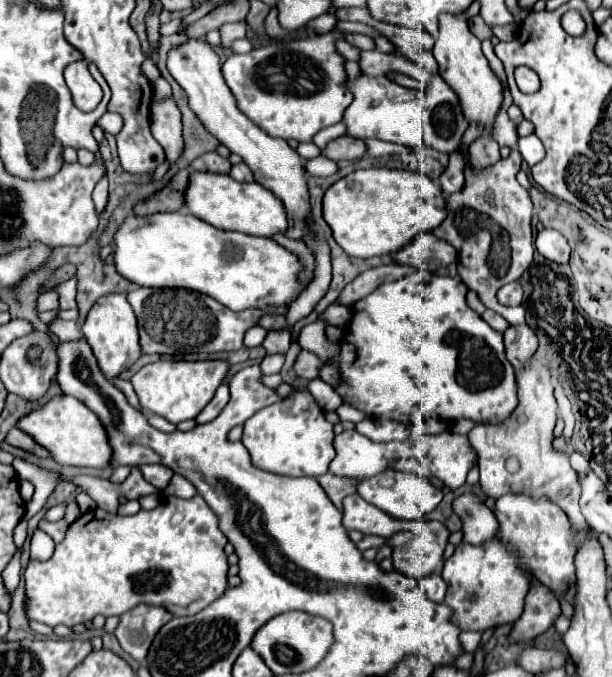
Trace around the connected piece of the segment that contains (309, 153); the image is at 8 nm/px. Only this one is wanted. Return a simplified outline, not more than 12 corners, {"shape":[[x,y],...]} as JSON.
{"shape":[[301,143],[297,153],[301,159],[313,159],[321,155],[315,143]]}

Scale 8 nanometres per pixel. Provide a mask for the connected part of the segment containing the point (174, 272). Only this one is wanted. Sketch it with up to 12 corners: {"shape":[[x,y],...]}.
{"shape":[[191,213],[129,215],[113,263],[231,311],[291,305],[299,259]]}

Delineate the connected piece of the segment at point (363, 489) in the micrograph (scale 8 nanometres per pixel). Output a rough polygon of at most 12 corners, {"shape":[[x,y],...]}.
{"shape":[[383,471],[357,493],[395,519],[425,519],[443,499],[427,477]]}

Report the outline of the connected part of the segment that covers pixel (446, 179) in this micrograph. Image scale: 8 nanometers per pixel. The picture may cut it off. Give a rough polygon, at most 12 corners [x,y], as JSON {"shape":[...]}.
{"shape":[[459,153],[449,157],[449,165],[439,177],[445,195],[463,189],[463,159]]}

